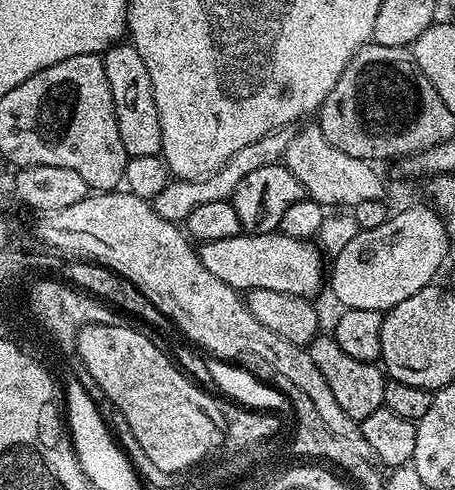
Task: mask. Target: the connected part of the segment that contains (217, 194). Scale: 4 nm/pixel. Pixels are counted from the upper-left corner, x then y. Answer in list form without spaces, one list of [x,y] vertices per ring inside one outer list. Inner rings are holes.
[[[290,127],[277,128],[275,131],[265,134],[265,138],[257,138],[257,142],[249,142],[249,146],[237,150],[237,154],[233,154],[233,158],[229,158],[229,162],[225,162],[225,166],[221,166],[221,170],[217,170],[205,178],[172,179],[171,183],[165,186],[165,190],[161,190],[161,194],[157,194],[157,198],[150,200],[152,210],[161,214],[161,218],[165,218],[165,222],[182,225],[189,218],[189,214],[193,214],[193,210],[197,210],[197,206],[202,206],[205,202],[230,200],[240,182],[248,174],[253,174],[253,170],[261,170],[261,166],[273,166],[286,157],[292,135]]]

